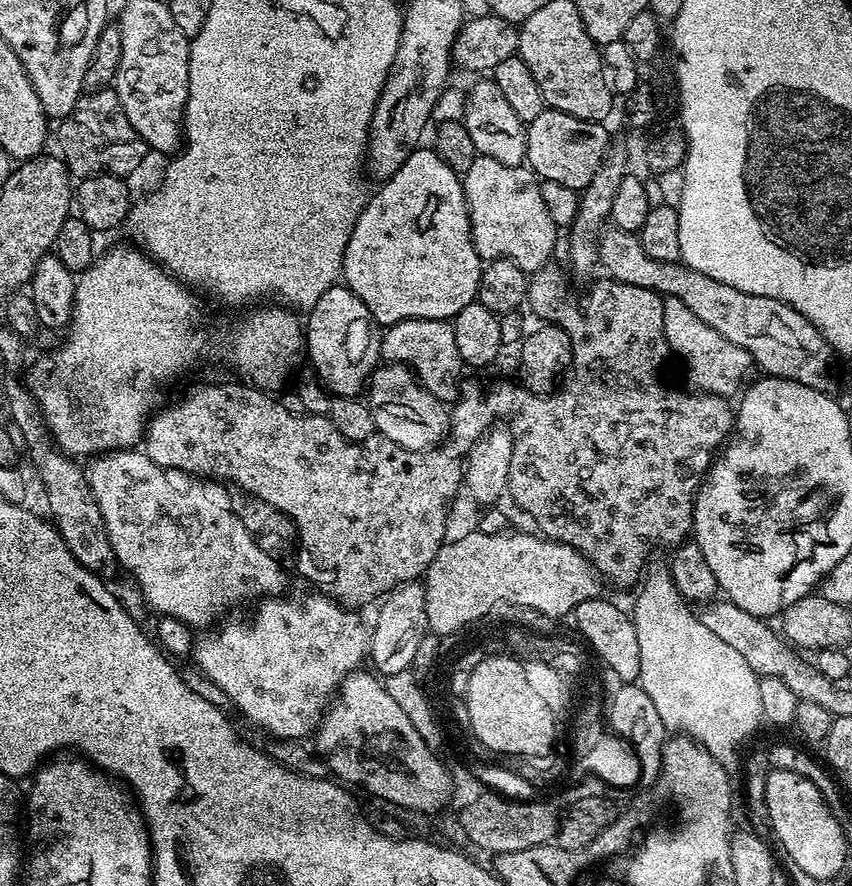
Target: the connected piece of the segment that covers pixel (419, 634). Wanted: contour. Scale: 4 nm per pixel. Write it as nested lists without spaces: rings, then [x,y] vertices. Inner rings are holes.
[[[423,583],[400,584],[383,597],[376,612],[376,625],[370,628],[370,664],[381,677],[407,672],[420,656],[421,641],[430,631],[426,618],[426,598]]]

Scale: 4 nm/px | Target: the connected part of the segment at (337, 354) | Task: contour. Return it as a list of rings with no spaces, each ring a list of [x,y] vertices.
[[[333,286],[306,312],[306,356],[312,359],[315,375],[332,396],[359,397],[372,371],[381,363],[381,329],[366,310],[366,302],[346,286]]]

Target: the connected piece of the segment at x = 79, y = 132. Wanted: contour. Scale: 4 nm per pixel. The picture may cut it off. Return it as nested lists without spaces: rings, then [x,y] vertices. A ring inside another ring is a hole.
[[[101,90],[85,95],[72,113],[59,121],[58,128],[60,128],[59,155],[64,161],[65,168],[76,178],[97,176],[103,172],[111,176],[128,178],[131,177],[131,172],[134,171],[147,156],[150,156],[148,143],[132,129],[130,122],[126,118],[126,114],[122,110],[120,99],[117,98],[115,91],[112,90]]]

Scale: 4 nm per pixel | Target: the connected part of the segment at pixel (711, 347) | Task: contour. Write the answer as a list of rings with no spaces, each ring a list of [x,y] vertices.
[[[668,296],[660,306],[660,327],[669,349],[684,362],[686,376],[695,391],[705,395],[731,397],[741,387],[740,382],[752,368],[752,359],[740,346],[735,346],[706,325],[681,299]]]

